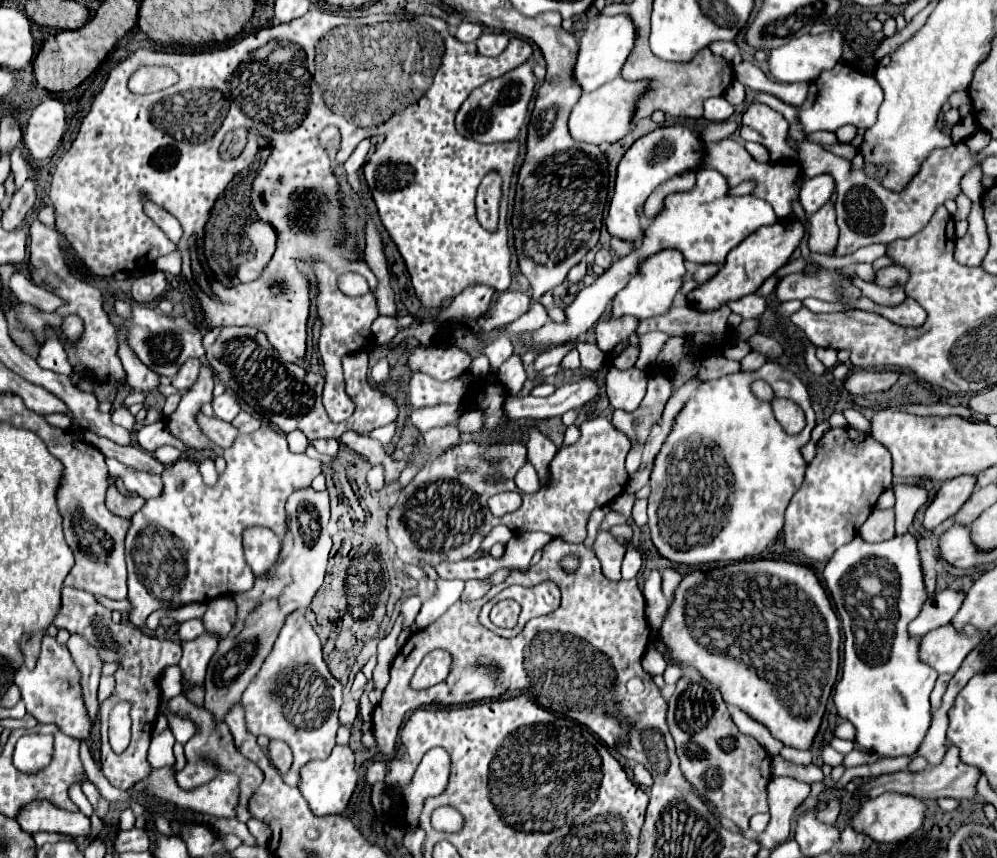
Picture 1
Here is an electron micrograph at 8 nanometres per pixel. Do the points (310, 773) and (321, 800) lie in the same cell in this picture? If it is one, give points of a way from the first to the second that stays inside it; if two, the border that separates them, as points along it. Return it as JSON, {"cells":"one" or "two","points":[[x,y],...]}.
{"cells":"one","points":[[313,787]]}

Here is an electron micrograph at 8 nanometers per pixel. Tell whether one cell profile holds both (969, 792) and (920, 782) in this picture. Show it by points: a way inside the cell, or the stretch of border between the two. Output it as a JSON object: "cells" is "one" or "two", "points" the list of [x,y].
{"cells":"one","points":[[946,792]]}

